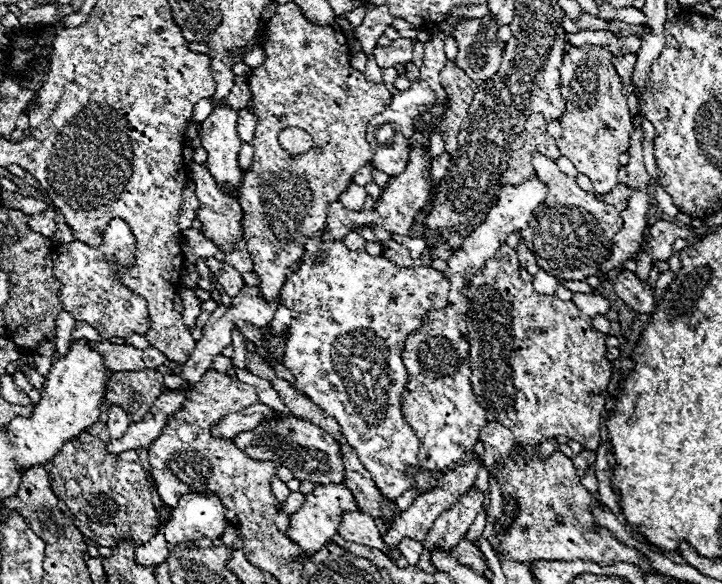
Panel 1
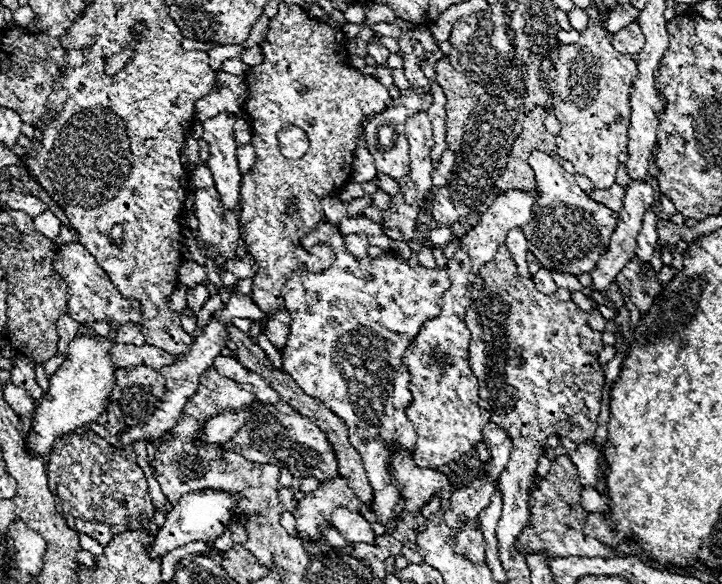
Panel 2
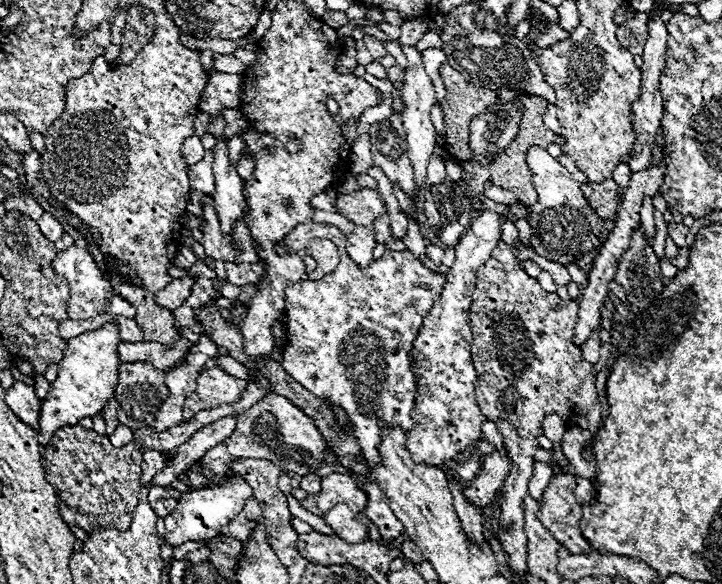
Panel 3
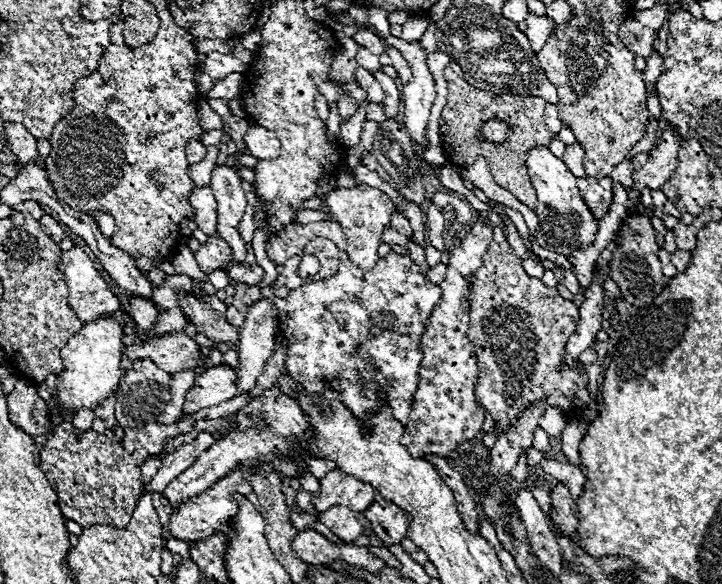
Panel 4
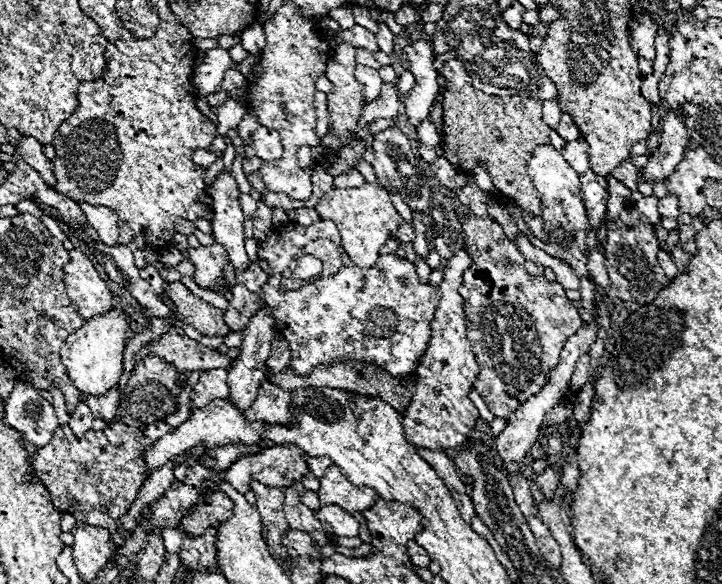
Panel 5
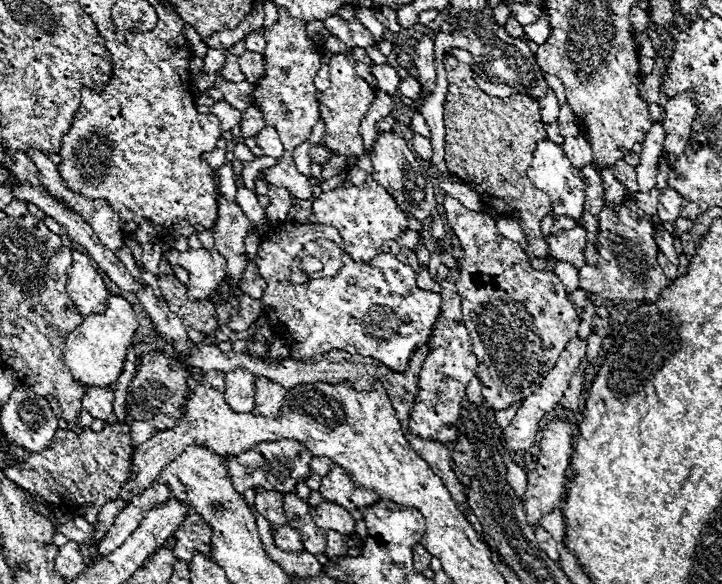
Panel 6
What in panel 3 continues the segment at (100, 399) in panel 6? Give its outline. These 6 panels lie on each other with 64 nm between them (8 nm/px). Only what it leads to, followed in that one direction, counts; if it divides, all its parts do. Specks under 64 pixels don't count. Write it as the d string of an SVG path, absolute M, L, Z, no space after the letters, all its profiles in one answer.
M110 398L110 402L104 406L104 410L100 412L102 414L102 418L106 420L106 436L112 436L114 434L114 430L116 430L116 426L120 424L118 422L118 414L117 408L119 404L114 400L114 398Z

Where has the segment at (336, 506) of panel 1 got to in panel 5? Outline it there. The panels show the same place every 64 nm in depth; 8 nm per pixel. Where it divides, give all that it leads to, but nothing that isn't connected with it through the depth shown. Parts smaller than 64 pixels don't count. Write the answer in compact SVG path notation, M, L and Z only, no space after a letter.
M330 466L320 478L318 500L322 506L338 505L349 513L364 512L376 502L378 494L372 488L354 486L338 466Z

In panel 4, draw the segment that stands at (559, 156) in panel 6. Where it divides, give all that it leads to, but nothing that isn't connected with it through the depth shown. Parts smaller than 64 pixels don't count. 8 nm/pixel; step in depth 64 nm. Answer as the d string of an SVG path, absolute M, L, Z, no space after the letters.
M536 146L528 152L526 158L528 174L532 178L532 186L536 188L538 194L538 206L534 208L540 224L536 228L536 244L540 248L552 250L562 256L570 256L578 248L592 246L596 240L596 230L598 230L598 220L586 206L584 198L580 196L580 190L576 186L576 176L566 168L566 164L556 158L546 146Z

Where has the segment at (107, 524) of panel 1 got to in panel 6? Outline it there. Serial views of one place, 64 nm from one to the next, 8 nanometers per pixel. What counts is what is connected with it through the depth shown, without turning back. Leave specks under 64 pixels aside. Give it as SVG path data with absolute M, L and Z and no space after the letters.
M110 424L102 432L86 428L82 434L58 430L54 434L54 442L50 442L46 450L30 454L30 458L18 466L6 468L6 476L12 482L18 482L24 490L40 494L46 502L76 512L74 516L82 516L86 522L96 524L104 502L116 500L122 486L128 482L132 454L134 442L130 438L128 424Z

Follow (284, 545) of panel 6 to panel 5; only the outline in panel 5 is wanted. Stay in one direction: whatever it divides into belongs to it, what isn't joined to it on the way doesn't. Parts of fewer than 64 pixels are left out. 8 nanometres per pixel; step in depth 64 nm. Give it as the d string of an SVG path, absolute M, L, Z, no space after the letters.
M290 530L284 536L284 544L290 552L290 556L310 556L320 560L320 552L322 548L318 546L318 542L314 542L314 538L308 532L302 530Z

